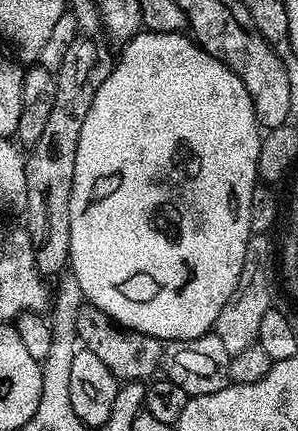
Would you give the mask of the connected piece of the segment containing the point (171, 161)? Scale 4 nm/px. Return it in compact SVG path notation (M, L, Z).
M142 30L120 48L113 64L113 71L99 85L91 113L83 121L83 133L79 133L79 149L75 153L75 177L71 185L69 216L71 217L71 249L69 267L78 278L86 300L92 306L103 309L122 327L147 333L151 337L194 339L210 334L216 328L219 312L235 293L239 277L243 273L245 254L249 244L251 221L251 193L258 187L257 162L261 148L262 128L255 117L251 97L239 81L239 77L227 65L220 63L185 33L155 33Z

